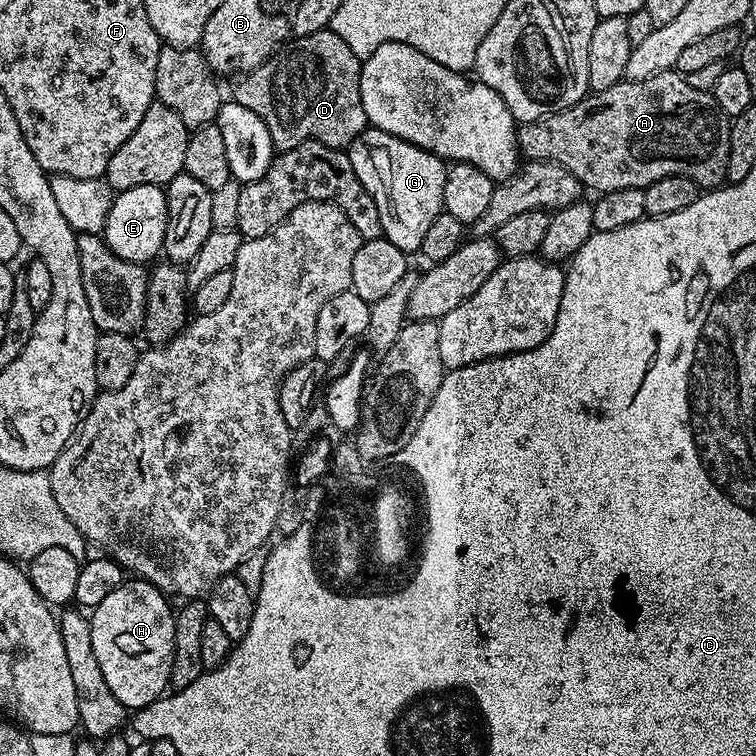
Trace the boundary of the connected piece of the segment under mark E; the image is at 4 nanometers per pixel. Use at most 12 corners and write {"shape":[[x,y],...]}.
{"shape":[[161,185],[113,199],[102,239],[135,264],[163,253],[170,197]]}

